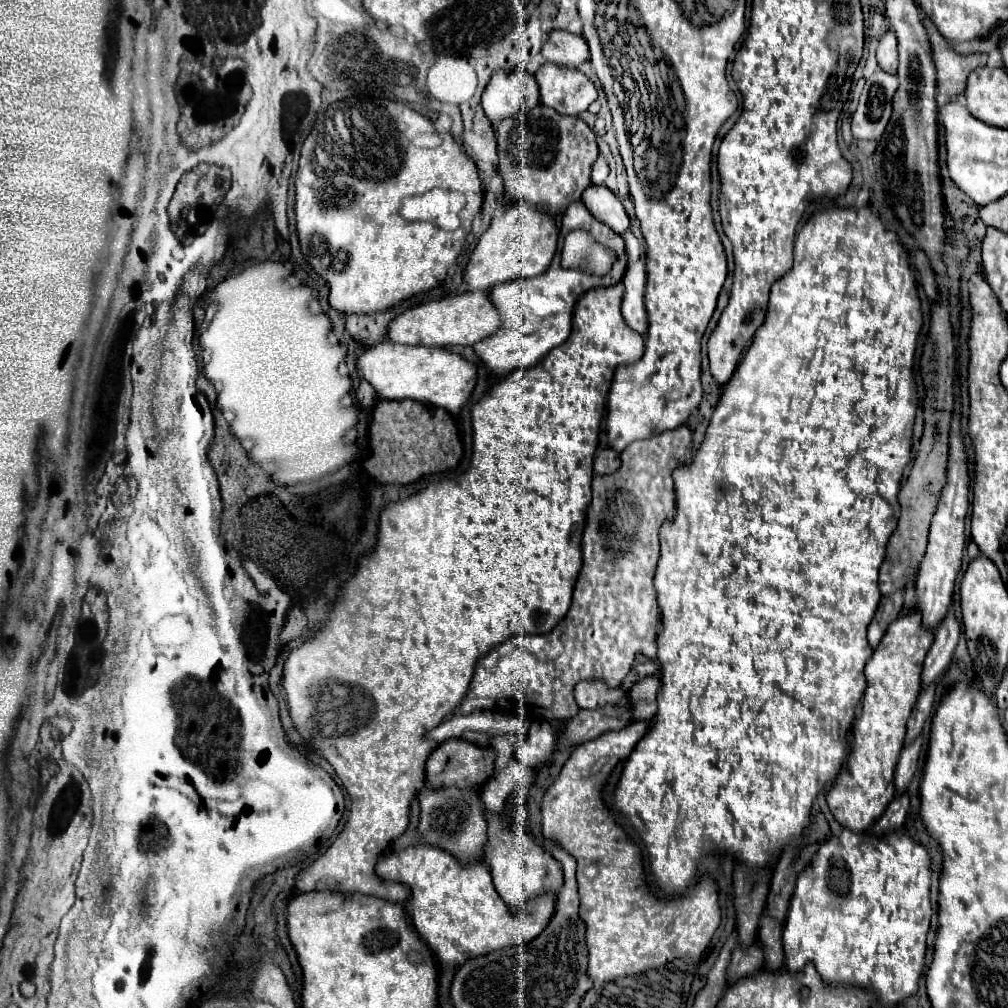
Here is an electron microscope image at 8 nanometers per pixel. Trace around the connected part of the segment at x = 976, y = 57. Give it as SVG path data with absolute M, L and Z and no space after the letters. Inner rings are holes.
M921 12L921 20L927 28L927 34L933 46L933 62L937 68L937 88L943 96L953 98L965 90L969 72L975 70L977 66L987 64L987 54L969 54L969 56L957 54L951 48L951 44L945 38L941 38L933 22L923 12Z

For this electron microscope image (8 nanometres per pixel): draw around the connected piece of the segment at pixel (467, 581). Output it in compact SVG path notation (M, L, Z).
M615 284L609 288L593 288L585 292L573 310L573 332L571 336L551 350L537 366L531 370L517 370L505 376L499 384L491 388L491 392L481 398L471 410L471 424L473 424L473 456L469 470L457 476L455 480L441 480L427 488L401 498L397 502L389 502L381 508L379 526L377 526L377 544L371 552L363 554L357 562L357 572L339 586L337 598L333 608L329 610L329 622L319 628L319 634L303 642L295 648L285 666L283 666L283 690L285 702L289 706L289 714L293 720L295 730L301 738L311 744L315 750L323 754L323 758L335 768L335 774L341 778L349 798L351 798L351 812L341 830L335 838L331 848L319 856L307 870L297 874L295 890L299 892L315 892L315 890L339 890L345 896L365 894L389 902L405 902L409 890L401 884L387 884L375 876L375 864L379 862L381 854L385 852L387 844L393 838L399 838L409 822L409 802L415 796L421 780L425 778L425 762L433 752L433 744L423 740L423 734L435 728L443 718L447 718L457 704L467 694L473 668L479 656L493 650L513 634L543 634L555 626L555 622L567 614L573 594L573 582L581 568L581 534L585 526L587 506L591 502L591 478L593 478L593 454L599 440L601 420L607 406L609 386L613 382L615 370L621 364L633 364L643 356L643 336L637 334L627 326L621 316L621 300L623 300L623 284Z

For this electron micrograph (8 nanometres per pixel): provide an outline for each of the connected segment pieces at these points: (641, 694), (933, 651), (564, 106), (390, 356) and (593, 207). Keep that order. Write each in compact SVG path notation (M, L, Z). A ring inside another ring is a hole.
M651 674L641 678L639 682L633 684L629 690L629 700L633 702L633 718L631 722L637 720L653 720L657 712L657 692L661 688L659 676Z
M953 610L945 616L945 620L941 622L941 626L937 628L935 640L927 652L925 664L923 664L923 674L921 674L921 688L931 686L951 664L955 648L957 648L957 640L959 640L959 624L955 620Z
M549 62L541 64L535 72L539 84L541 102L561 114L579 116L597 100L597 90L593 82L579 70L553 66Z
M383 340L381 344L375 344L367 348L355 362L357 372L377 390L377 394L385 400L417 400L427 402L437 408L443 408L451 414L459 412L459 408L467 402L471 396L471 390L477 382L477 370L473 364L463 360L461 356L445 350L445 348L427 348L427 346L403 346L403 344L387 344L389 340Z
M591 184L583 194L583 204L589 208L589 212L603 224L609 224L615 232L627 232L629 230L629 216L621 204L621 200L607 188L607 186L595 186Z

